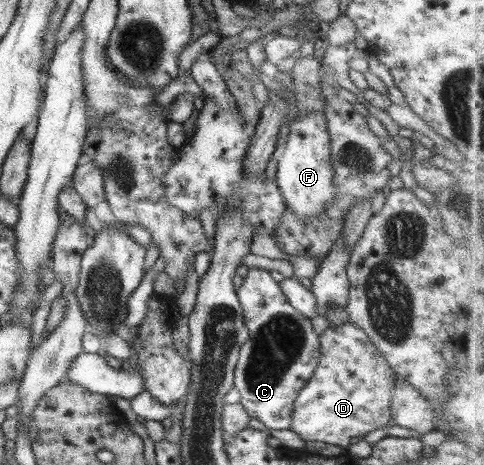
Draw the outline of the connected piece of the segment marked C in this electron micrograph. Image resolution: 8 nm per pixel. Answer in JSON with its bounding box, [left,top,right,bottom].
[232,268,320,430]

